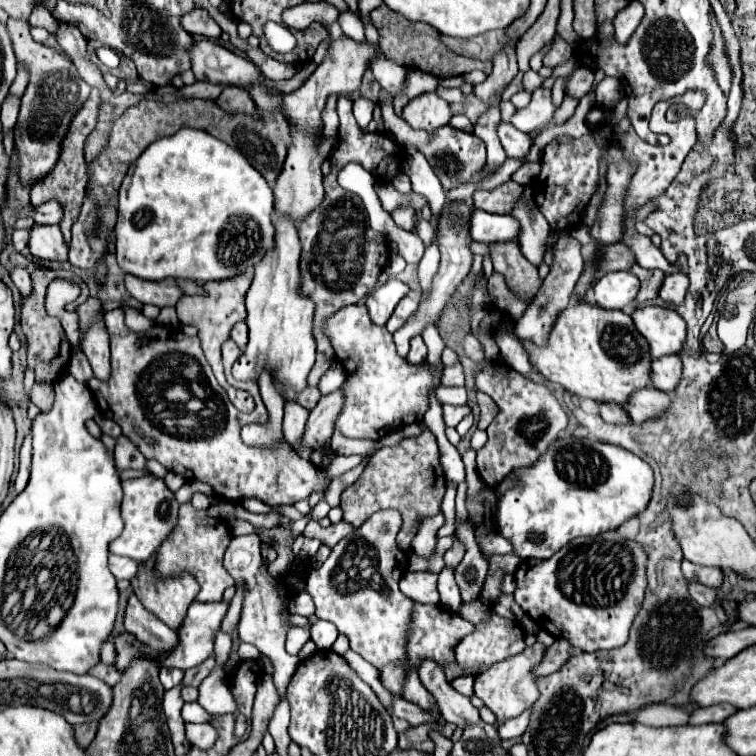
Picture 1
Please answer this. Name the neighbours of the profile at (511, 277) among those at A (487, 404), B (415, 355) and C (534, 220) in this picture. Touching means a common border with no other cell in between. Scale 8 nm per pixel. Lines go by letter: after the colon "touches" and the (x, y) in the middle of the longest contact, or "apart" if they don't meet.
A: apart
B: apart
C: touches (525, 256)

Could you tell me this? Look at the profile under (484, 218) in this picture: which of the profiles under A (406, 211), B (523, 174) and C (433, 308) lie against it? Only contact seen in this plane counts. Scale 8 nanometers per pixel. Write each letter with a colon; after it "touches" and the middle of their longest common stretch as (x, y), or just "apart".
A: apart
B: apart
C: touches (469, 225)

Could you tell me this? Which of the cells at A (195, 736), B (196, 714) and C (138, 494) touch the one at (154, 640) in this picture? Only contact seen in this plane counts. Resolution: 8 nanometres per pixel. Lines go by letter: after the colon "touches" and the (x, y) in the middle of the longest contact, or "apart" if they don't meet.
A: apart
B: apart
C: apart

